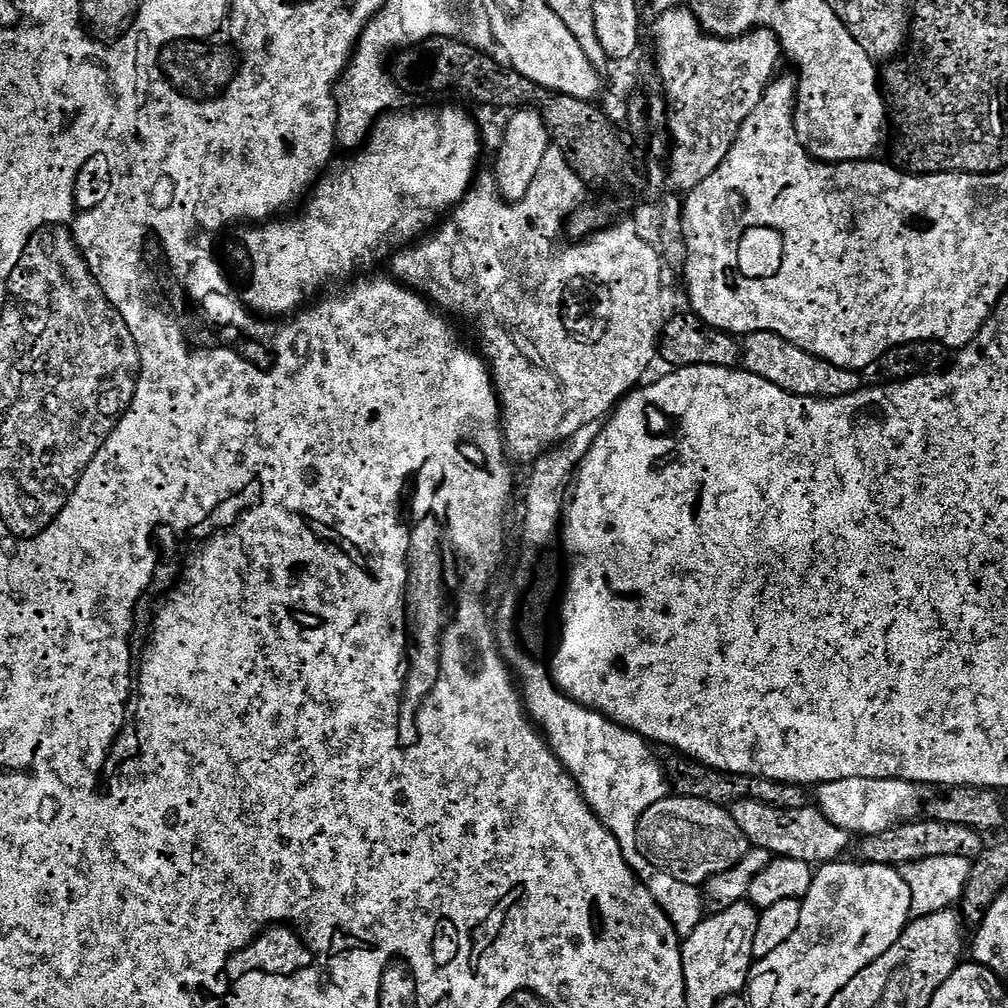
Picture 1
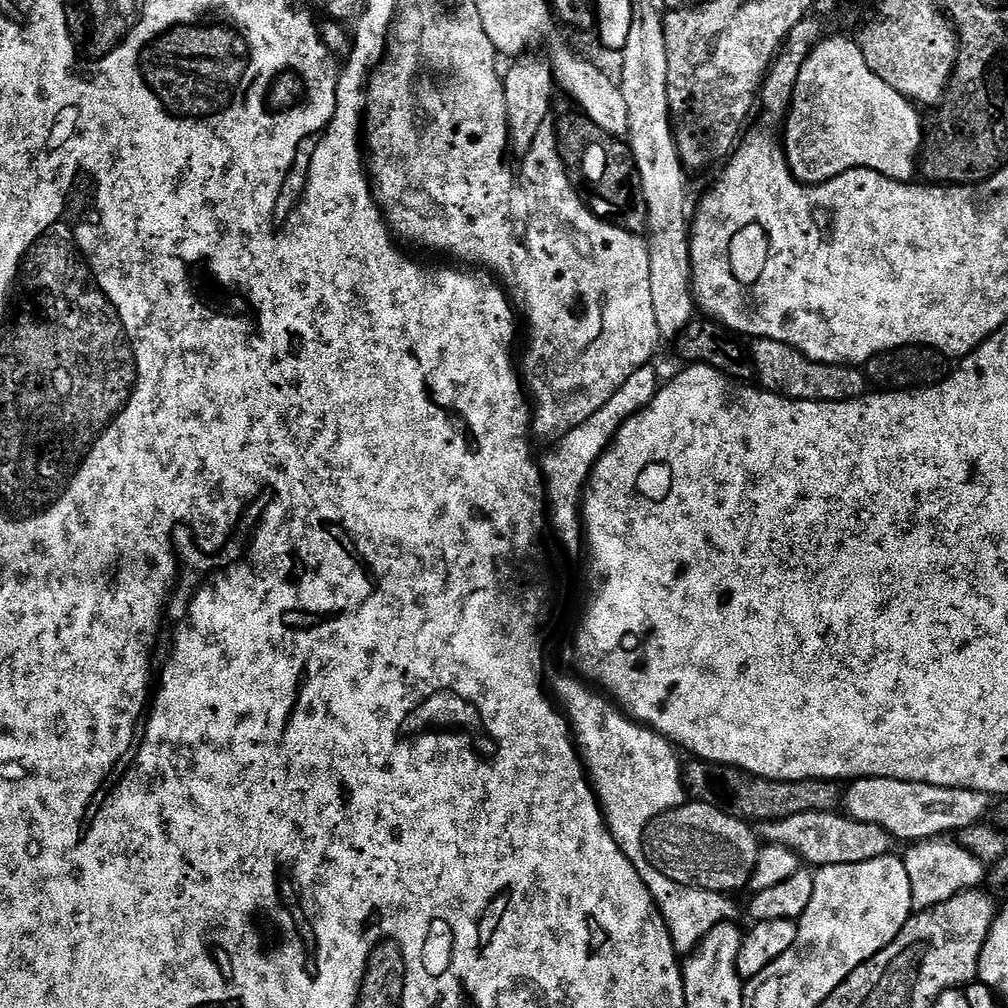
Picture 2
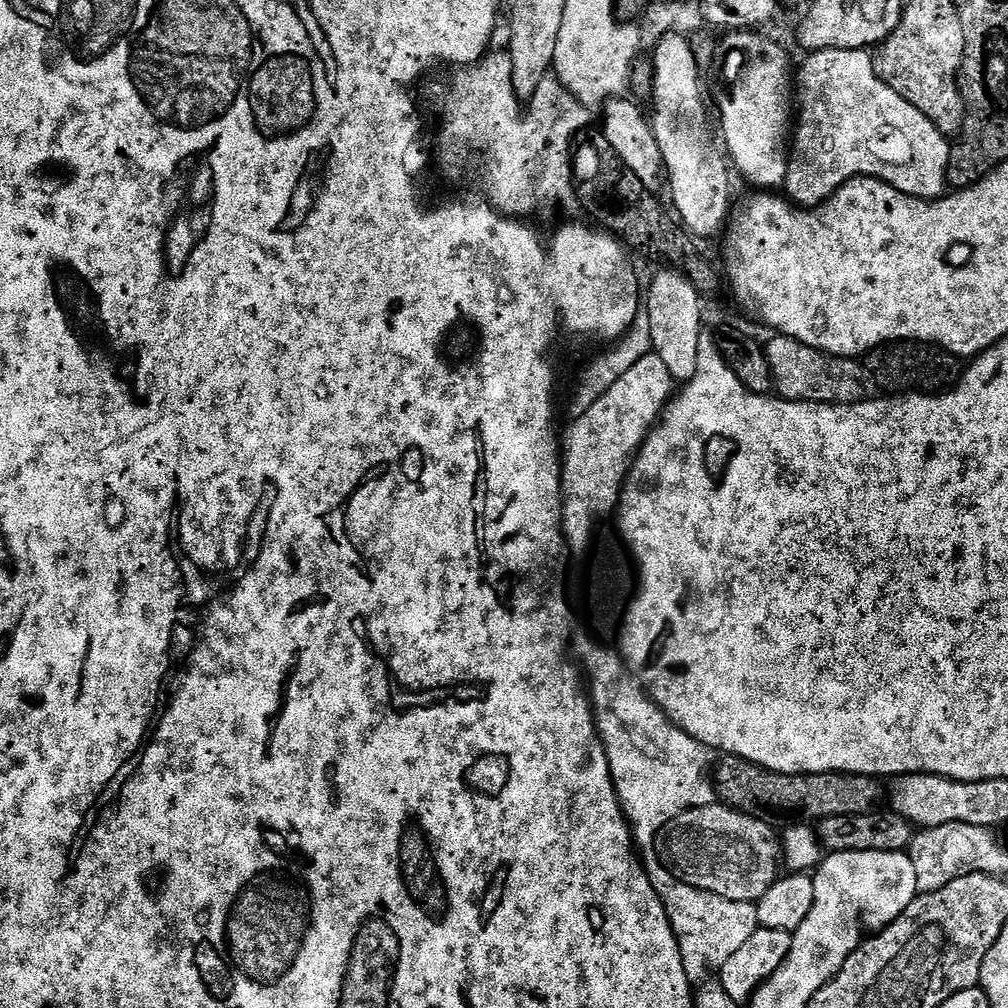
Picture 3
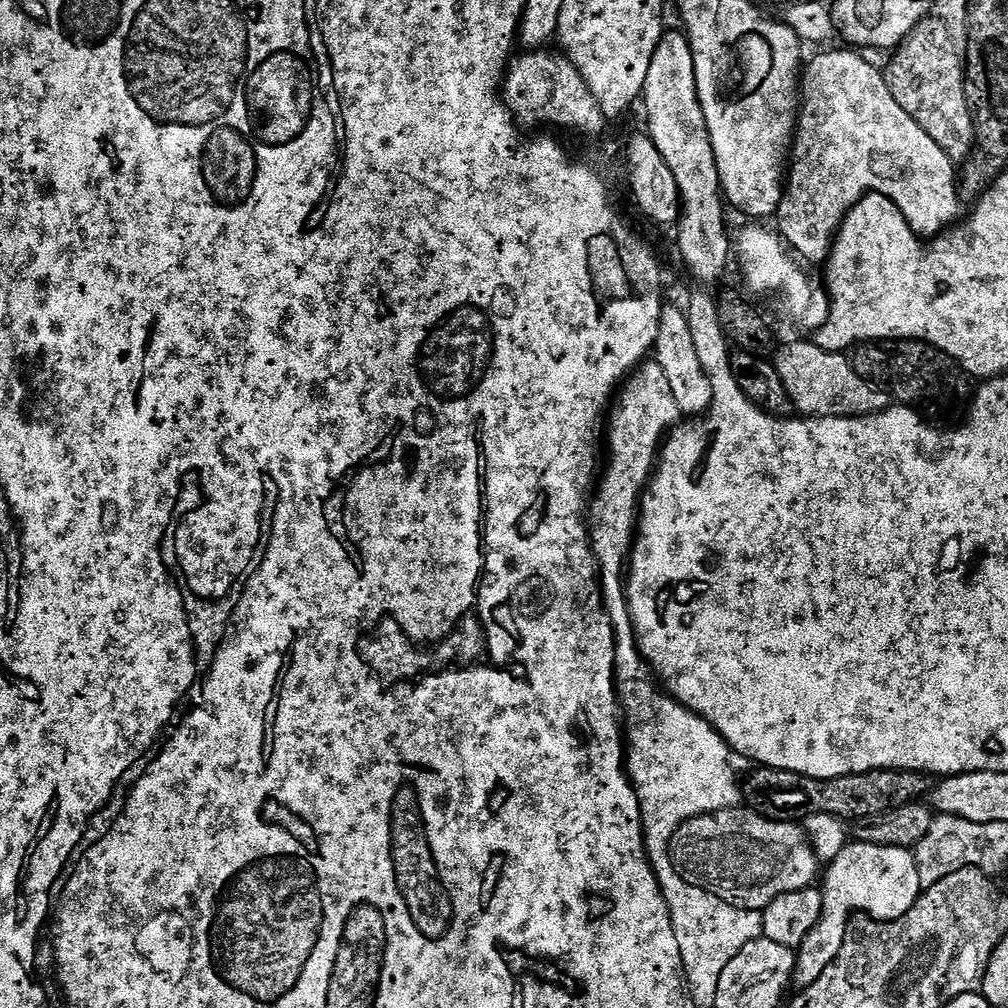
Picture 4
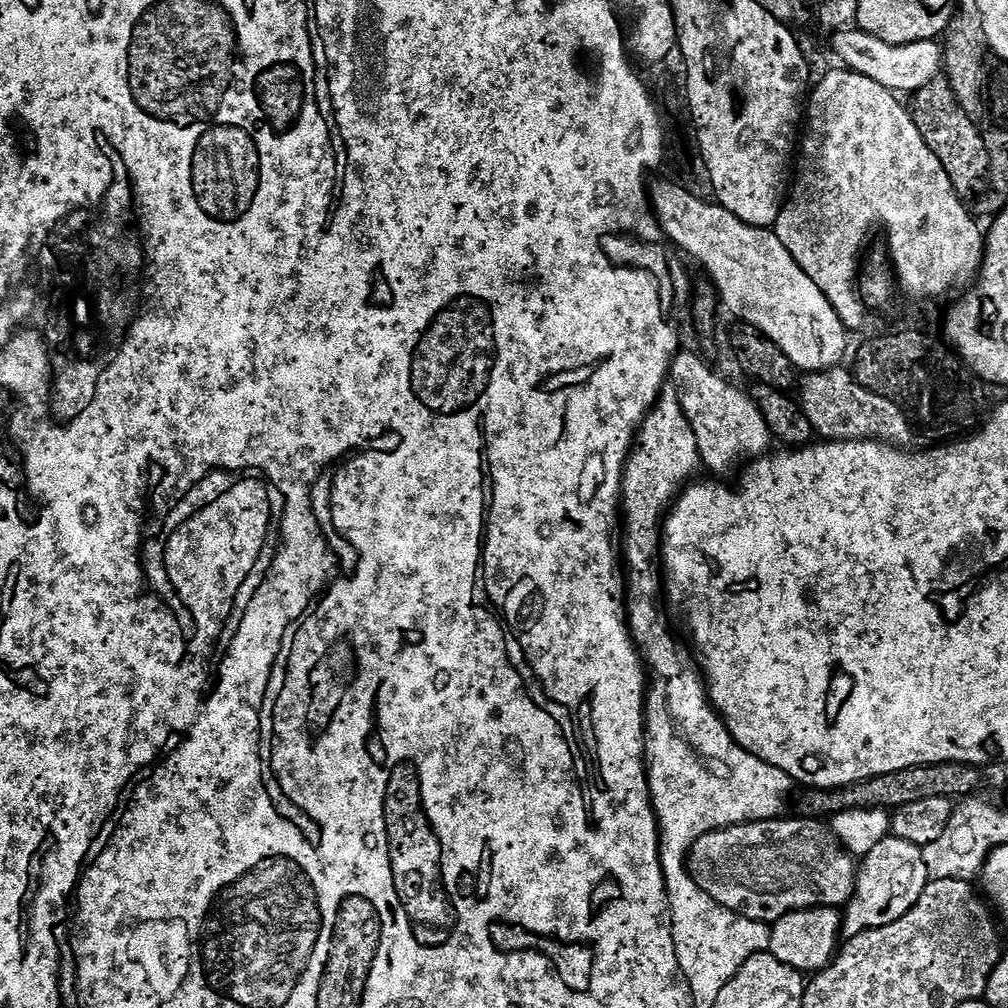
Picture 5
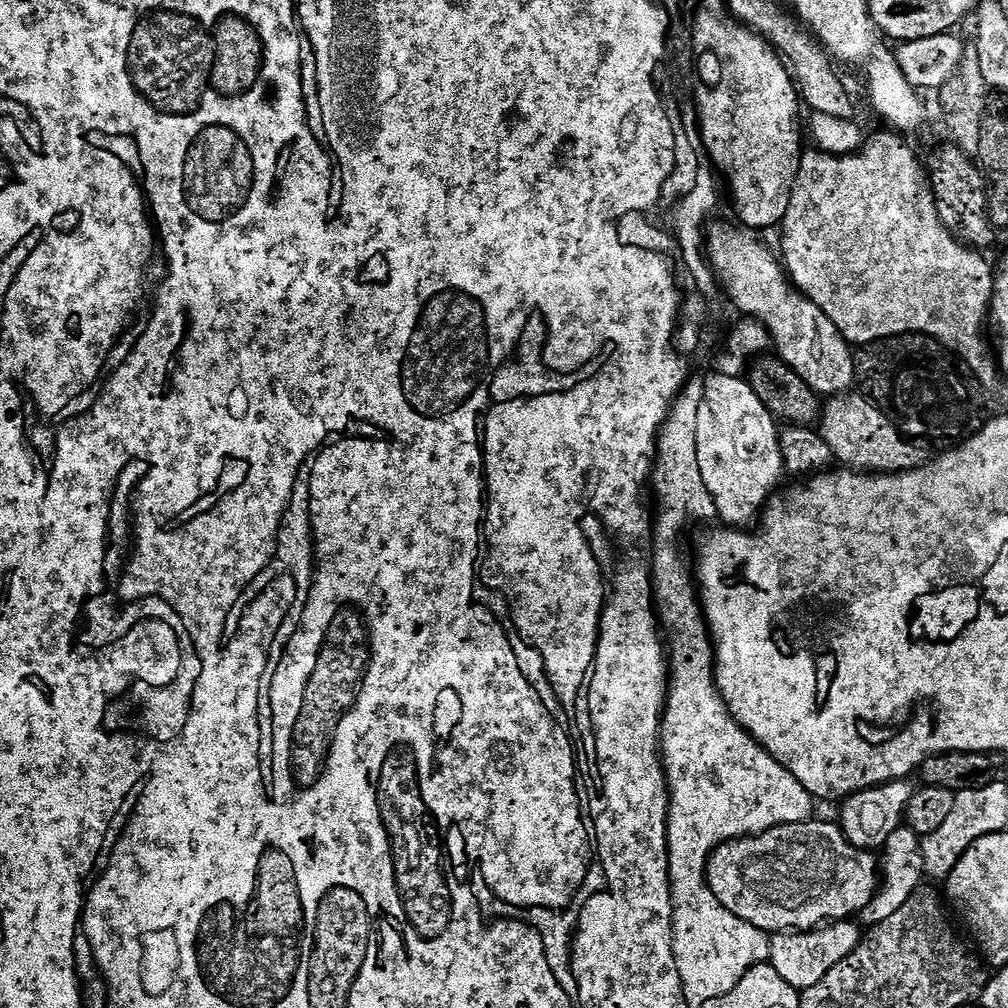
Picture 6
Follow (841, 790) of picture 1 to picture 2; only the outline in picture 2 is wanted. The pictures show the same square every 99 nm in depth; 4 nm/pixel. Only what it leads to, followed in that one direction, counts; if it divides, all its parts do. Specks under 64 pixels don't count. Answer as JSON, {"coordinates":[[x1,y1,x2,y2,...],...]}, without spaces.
{"coordinates":[[861,776,859,780,851,781,842,796,842,804,847,815,853,816,858,822,880,825,897,841,908,840,907,842,919,842,940,838,945,834,956,834,969,828,971,824,981,823,987,817,984,815,987,812,989,815,990,812,988,800,990,800,989,793,975,792,969,788,947,788,946,786,914,782,913,780,895,780,894,778,878,778,877,776]]}

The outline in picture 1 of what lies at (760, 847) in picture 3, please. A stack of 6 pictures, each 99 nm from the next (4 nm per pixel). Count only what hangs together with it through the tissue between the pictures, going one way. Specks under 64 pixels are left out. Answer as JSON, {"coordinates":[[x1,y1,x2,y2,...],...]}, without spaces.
{"coordinates":[[669,794,664,799,654,802,654,806,650,806,646,814,642,814,636,831,636,843,639,855,647,863,649,860,652,863,649,865,653,869,678,878,678,882,697,886,703,886,710,878,738,866,738,862,742,862,750,847,746,834,738,830,738,822,734,822,731,811,727,807,702,802,702,798,686,798,675,794]]}

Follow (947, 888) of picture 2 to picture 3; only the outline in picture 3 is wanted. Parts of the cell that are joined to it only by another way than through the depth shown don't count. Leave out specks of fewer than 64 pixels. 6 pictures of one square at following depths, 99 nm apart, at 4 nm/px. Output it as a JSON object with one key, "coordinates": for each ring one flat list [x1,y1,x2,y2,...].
{"coordinates":[[947,824,917,831,910,845,914,874,918,874,917,893,937,892,951,880,969,876,971,872,995,873,995,868,1004,864,1004,852,996,845,996,835,995,831,969,824]]}

